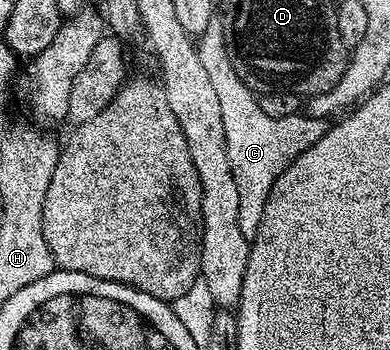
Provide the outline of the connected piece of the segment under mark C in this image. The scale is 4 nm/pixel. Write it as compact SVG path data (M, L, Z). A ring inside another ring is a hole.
M215 17L205 32L196 40L199 61L203 64L203 69L207 69L207 77L211 81L211 86L219 97L219 110L223 116L223 137L227 137L227 161L231 161L231 173L235 173L235 185L239 185L239 229L243 229L243 237L253 240L259 229L259 221L263 221L263 209L267 205L267 197L271 193L271 185L319 137L323 137L327 126L326 120L316 119L308 113L298 113L291 117L267 117L263 109L259 109L257 104L258 96L252 95L250 84L239 74L238 68L231 61L227 41L225 40L225 25L220 18Z

